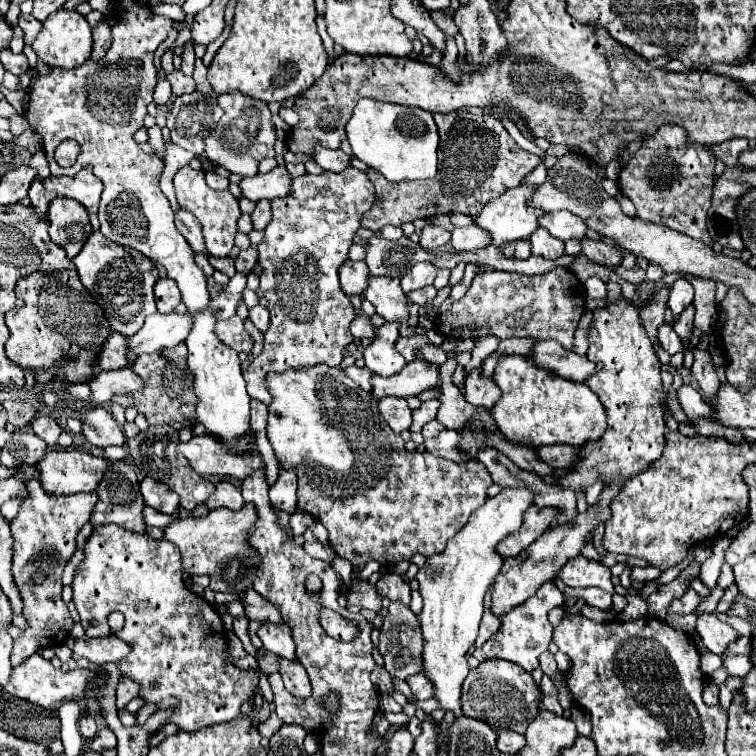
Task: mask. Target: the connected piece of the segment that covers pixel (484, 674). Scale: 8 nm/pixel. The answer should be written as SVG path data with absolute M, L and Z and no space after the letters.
M487 660L481 662L477 668L469 672L469 676L463 682L463 714L475 720L487 722L495 730L517 730L517 724L531 722L537 714L537 700L539 700L539 690L537 684L533 682L531 674L521 670L521 666L505 660Z

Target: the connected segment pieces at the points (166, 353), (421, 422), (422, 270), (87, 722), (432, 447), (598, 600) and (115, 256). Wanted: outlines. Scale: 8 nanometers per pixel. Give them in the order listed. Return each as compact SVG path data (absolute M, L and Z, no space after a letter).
M181 342L175 348L159 350L153 354L141 354L133 364L133 372L143 380L143 388L127 396L117 396L113 398L113 402L119 402L125 408L127 406L137 408L137 412L143 414L151 426L167 424L171 420L185 422L195 418L193 402L197 402L197 398L193 398L193 376L189 374L189 368L187 368L185 342Z
M427 400L427 402L423 402L421 404L421 408L417 408L417 410L413 410L413 424L411 424L411 432L421 432L421 428L427 424L427 422L431 422L431 420L435 420L435 416L437 416L437 408L439 408L439 400Z
M417 262L413 264L413 268L401 278L401 288L403 292L411 292L417 288L425 288L429 284L433 284L437 276L437 268L429 262Z
M83 716L83 718L79 720L79 732L81 732L85 738L93 738L95 732L97 732L95 720L93 720L91 716Z
M443 430L439 436L425 440L423 446L433 456L443 456L455 462L465 462L465 454L457 450L457 442L459 442L459 434L455 430Z
M557 577L553 579L553 583L566 595L566 600L572 600L572 597L583 598L587 604L597 606L597 608L609 608L613 604L611 594L601 590L601 588L570 588L565 586Z
M97 230L87 238L83 250L73 258L73 264L79 272L83 286L93 294L97 304L103 306L103 312L113 332L119 332L129 338L141 330L145 316L157 312L155 298L153 298L153 286L159 278L159 272L153 260L145 258L141 252L119 246L117 242L107 240Z

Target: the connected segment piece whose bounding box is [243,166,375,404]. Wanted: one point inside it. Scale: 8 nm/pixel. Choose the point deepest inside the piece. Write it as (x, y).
(308, 238)

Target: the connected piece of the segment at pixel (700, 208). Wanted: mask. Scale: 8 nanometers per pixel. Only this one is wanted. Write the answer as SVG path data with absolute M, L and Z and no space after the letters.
M663 126L653 138L631 154L629 162L621 168L617 186L633 202L637 218L643 222L661 224L681 234L711 244L707 232L707 210L711 206L713 180L715 180L715 156L705 144L687 140L687 132L681 126Z

